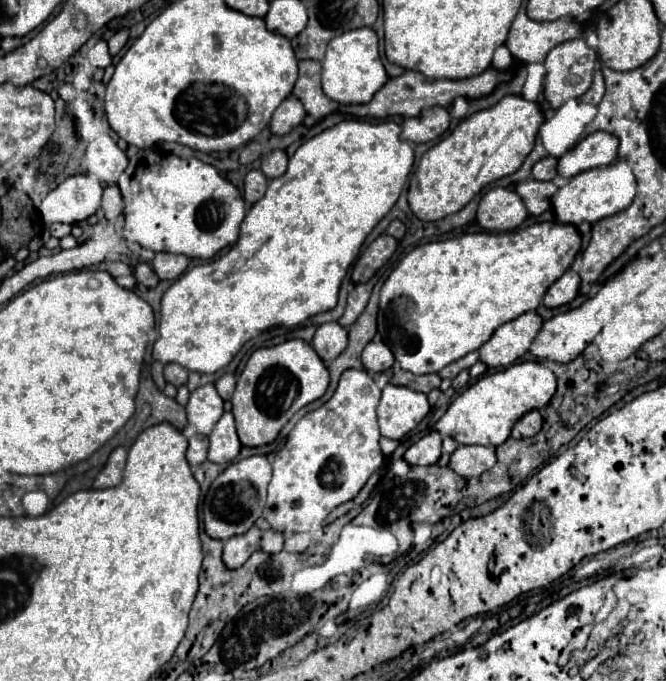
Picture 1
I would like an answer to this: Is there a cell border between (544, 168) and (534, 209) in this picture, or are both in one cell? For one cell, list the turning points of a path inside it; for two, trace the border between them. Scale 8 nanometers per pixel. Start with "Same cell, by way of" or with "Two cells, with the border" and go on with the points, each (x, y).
Two cells, with the border (532, 178), (541, 181), (553, 180)

